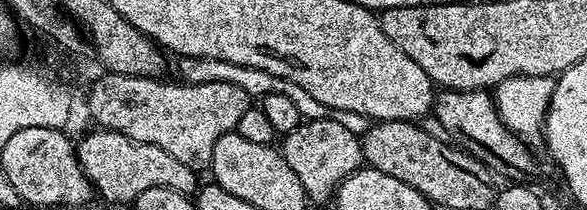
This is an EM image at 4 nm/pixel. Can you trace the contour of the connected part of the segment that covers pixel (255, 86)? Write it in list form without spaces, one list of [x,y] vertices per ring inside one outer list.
[[[183,57],[178,60],[178,63],[178,78],[188,83],[221,81],[245,89],[245,93],[252,97],[262,97],[269,93],[281,93],[297,104],[297,110],[303,114],[304,120],[324,119],[325,121],[337,121],[337,125],[342,125],[344,129],[349,129],[349,133],[360,137],[366,135],[368,129],[373,126],[373,121],[369,117],[365,117],[361,113],[353,113],[350,109],[333,109],[329,105],[321,105],[321,101],[316,101],[311,94],[305,93],[305,89],[301,89],[301,85],[293,85],[293,81],[282,79],[273,73],[265,73],[261,69],[233,65],[232,63],[226,63],[224,59],[189,59]]]

